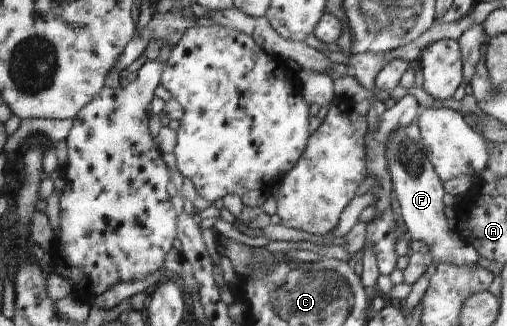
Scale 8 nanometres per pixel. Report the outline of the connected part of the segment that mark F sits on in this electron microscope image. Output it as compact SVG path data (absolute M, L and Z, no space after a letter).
M411 123L410 126L392 134L386 147L390 178L401 208L401 217L403 217L409 235L411 235L411 241L425 241L429 246L428 252L432 260L427 266L427 275L431 277L441 262L453 264L458 268L474 268L477 266L480 258L477 250L471 244L468 244L461 235L451 235L451 231L447 229L447 219L443 215L443 209L445 209L443 207L443 197L445 197L443 183L441 183L426 152L422 149L418 125Z

